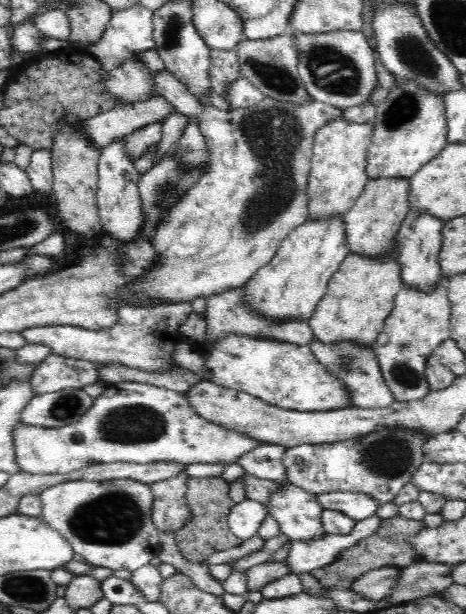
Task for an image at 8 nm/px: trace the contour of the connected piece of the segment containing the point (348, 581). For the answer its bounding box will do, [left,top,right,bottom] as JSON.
[313,516,424,588]

